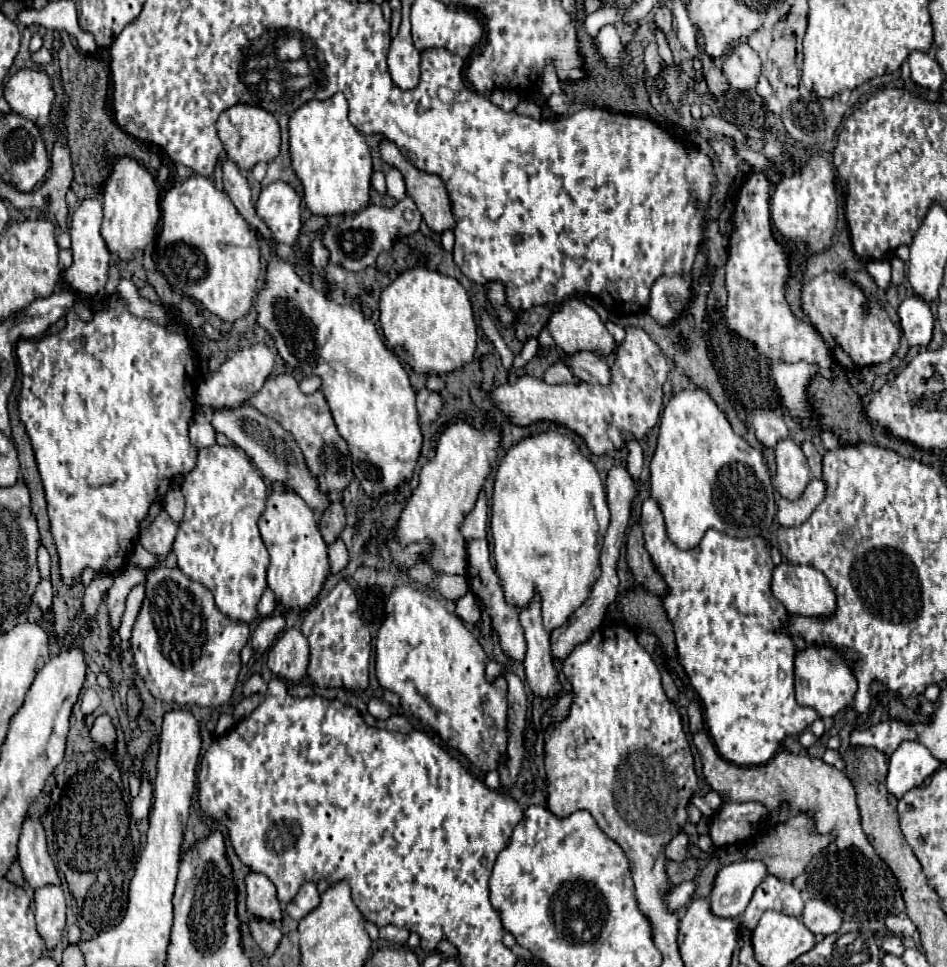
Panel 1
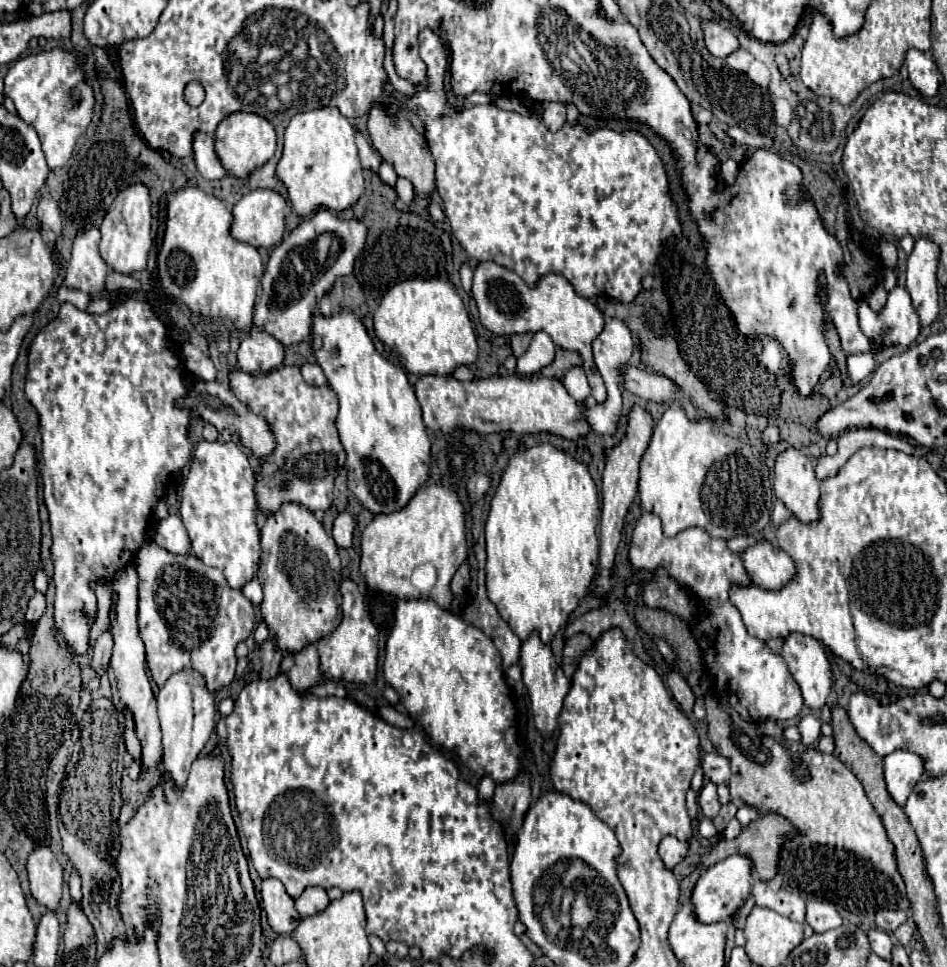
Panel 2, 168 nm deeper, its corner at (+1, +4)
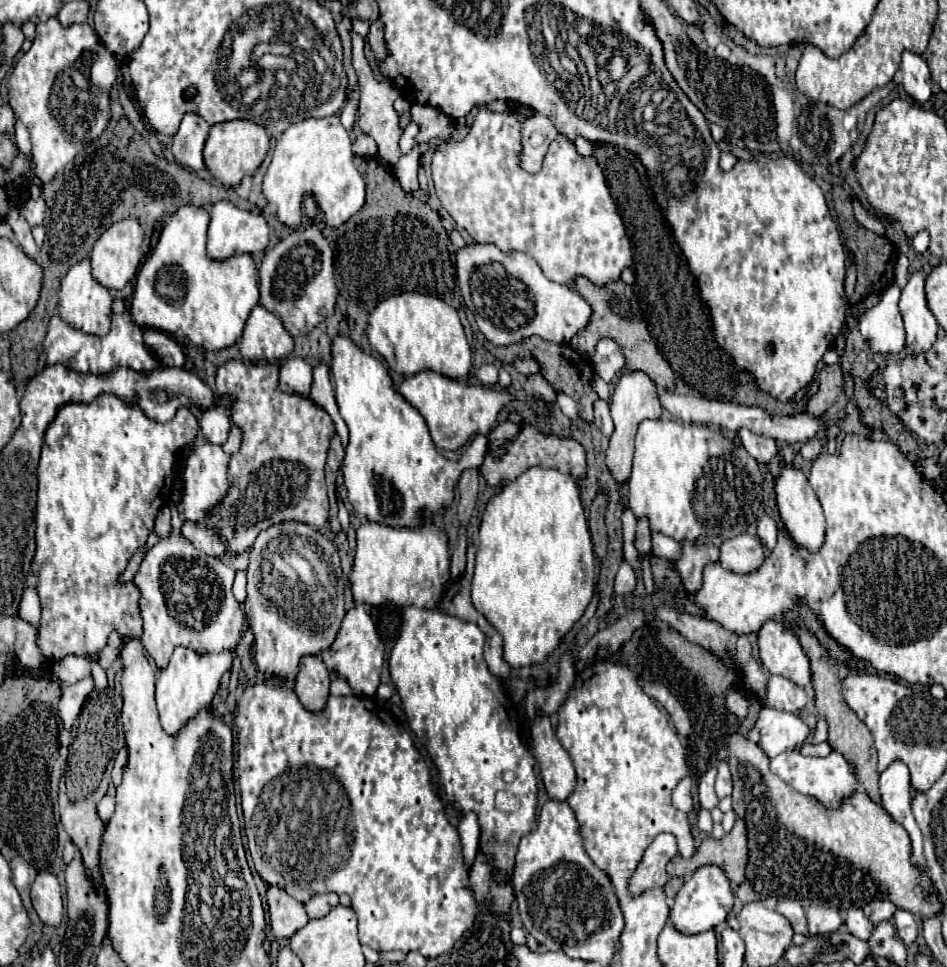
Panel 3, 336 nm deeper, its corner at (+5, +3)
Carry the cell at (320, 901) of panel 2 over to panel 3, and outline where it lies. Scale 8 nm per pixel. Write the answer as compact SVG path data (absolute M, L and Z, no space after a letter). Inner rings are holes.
M329 892L329 894L317 894L313 896L307 904L305 904L305 910L307 910L307 916L309 918L323 918L327 916L335 906L339 904L339 896Z

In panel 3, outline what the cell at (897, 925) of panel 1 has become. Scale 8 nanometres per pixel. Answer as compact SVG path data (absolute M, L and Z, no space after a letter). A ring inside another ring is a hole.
M873 900L869 904L865 904L865 916L873 922L873 924L879 924L881 920L891 920L893 914L895 914L895 904L889 902L889 900Z

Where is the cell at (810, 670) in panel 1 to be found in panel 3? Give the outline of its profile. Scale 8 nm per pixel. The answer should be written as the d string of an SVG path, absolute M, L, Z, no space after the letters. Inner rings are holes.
M767 620L757 632L759 660L769 674L781 674L801 688L811 686L809 660L789 626Z

